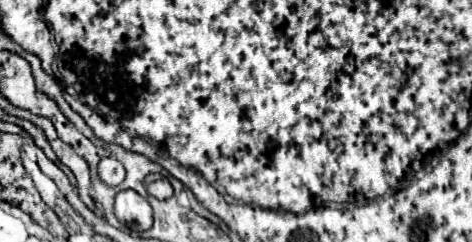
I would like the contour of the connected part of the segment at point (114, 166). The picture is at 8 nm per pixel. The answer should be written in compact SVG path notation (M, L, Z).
M115 157L101 159L101 163L97 167L97 173L99 173L99 179L109 187L115 187L125 179L125 169Z

